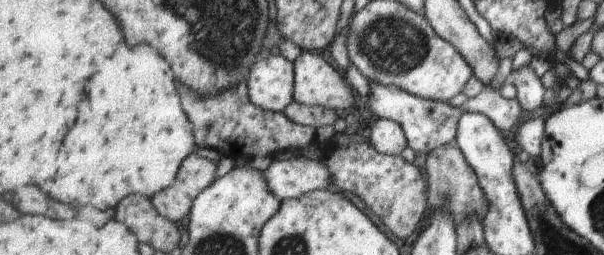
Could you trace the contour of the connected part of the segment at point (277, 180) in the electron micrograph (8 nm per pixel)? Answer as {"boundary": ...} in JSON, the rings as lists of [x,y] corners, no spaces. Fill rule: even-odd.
{"boundary":[[[297,156],[287,160],[275,160],[261,172],[268,189],[281,202],[306,195],[310,191],[325,189],[331,184],[328,169],[319,159],[309,160]]]}

